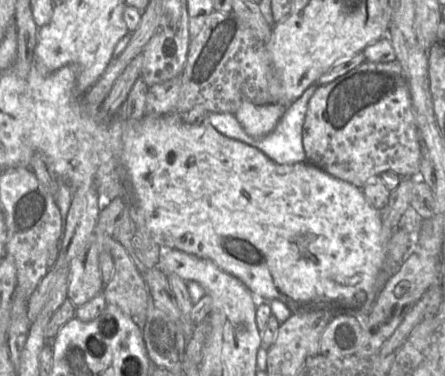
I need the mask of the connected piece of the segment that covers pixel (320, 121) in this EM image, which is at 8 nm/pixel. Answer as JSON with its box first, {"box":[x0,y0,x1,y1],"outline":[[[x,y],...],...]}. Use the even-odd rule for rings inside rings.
{"box":[302,60,421,189],"outline":[[[396,60],[388,63],[364,62],[362,65],[354,68],[344,76],[341,76],[333,82],[324,84],[317,88],[308,103],[305,121],[303,124],[302,140],[307,163],[310,163],[327,174],[348,182],[360,189],[365,187],[365,185],[373,178],[380,176],[386,171],[393,171],[400,177],[419,177],[421,157],[420,144],[418,140],[410,90],[400,63]]]}

